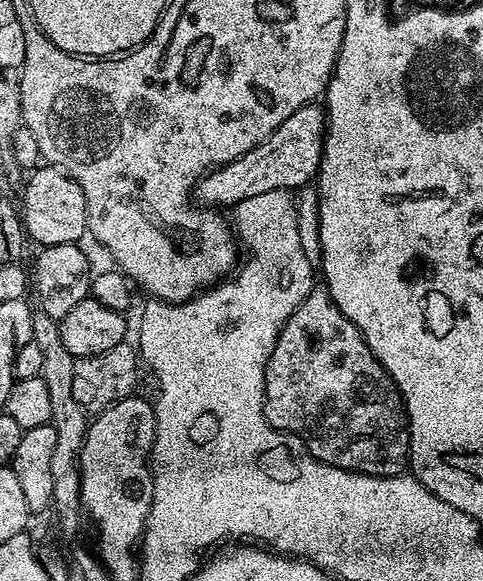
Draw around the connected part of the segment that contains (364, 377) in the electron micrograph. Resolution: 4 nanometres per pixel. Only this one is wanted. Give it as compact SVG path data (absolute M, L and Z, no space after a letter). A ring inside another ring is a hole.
M323 286L313 287L312 292L290 314L290 318L280 328L280 333L276 339L272 353L268 355L268 361L264 363L264 416L278 430L292 432L305 444L314 458L326 462L330 466L344 468L348 472L360 472L363 476L399 476L409 467L410 457L410 430L408 429L408 411L404 405L404 400L400 397L400 391L396 389L396 384L388 376L388 372L376 361L376 356L370 350L370 346L364 341L364 335L360 333L360 328L338 310L338 306L333 304L327 288Z

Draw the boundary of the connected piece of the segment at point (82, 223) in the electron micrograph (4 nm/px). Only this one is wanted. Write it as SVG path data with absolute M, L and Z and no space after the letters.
M37 166L27 173L24 201L19 201L20 215L24 217L24 231L29 241L49 248L59 244L74 244L85 239L88 231L86 200L78 182L74 182L59 168Z

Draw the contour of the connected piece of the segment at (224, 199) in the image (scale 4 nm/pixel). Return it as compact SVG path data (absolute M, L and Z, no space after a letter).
M319 103L294 110L294 114L290 114L290 118L286 118L286 122L282 122L282 126L278 126L278 130L270 133L261 144L254 146L254 150L199 177L194 185L195 203L208 210L228 210L246 198L254 198L254 194L266 194L266 190L305 187L311 181L308 179L311 176L313 179L320 171L325 131L326 112Z

